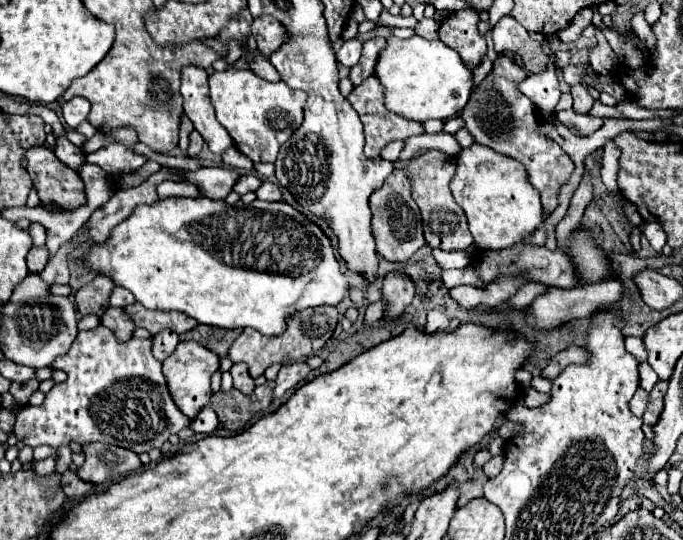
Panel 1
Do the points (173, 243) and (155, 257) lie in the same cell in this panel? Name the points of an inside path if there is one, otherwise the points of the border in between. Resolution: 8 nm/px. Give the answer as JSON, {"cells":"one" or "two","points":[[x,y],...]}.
{"cells":"one","points":[[165,253]]}

